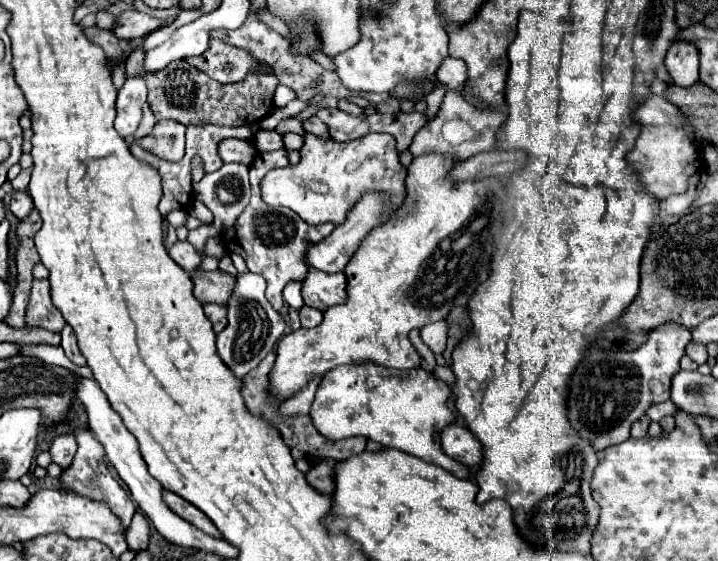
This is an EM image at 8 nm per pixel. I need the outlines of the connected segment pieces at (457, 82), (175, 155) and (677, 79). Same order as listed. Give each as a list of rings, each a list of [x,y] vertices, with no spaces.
[[[450,56],[440,64],[436,70],[436,80],[438,84],[446,86],[448,90],[460,90],[464,80],[466,80],[466,68],[462,60],[452,60]]]
[[[160,120],[148,136],[136,142],[164,160],[180,160],[184,156],[184,130],[180,122]]]
[[[672,42],[664,64],[676,86],[692,86],[698,82],[698,56],[694,44]]]

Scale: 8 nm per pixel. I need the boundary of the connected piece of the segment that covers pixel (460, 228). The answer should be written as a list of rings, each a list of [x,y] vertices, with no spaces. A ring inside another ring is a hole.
[[[424,154],[424,156],[418,156],[412,160],[412,164],[408,166],[406,170],[406,200],[404,200],[404,206],[400,208],[400,212],[396,214],[394,220],[374,228],[366,238],[364,242],[360,242],[360,248],[356,250],[356,254],[352,256],[352,260],[346,264],[344,268],[344,274],[346,274],[346,280],[348,280],[348,286],[346,286],[346,302],[338,304],[338,306],[332,306],[324,312],[324,322],[316,328],[310,328],[310,330],[294,330],[290,332],[288,336],[284,336],[280,342],[278,342],[278,348],[276,348],[276,364],[272,368],[272,374],[270,374],[270,392],[276,396],[276,398],[282,398],[282,400],[288,400],[292,398],[294,394],[298,394],[312,378],[320,378],[324,376],[328,370],[340,366],[340,364],[366,364],[366,362],[374,362],[378,366],[388,366],[388,368],[398,368],[398,370],[410,370],[410,368],[416,368],[420,364],[420,356],[416,352],[416,348],[410,344],[410,338],[408,338],[408,332],[412,328],[422,328],[426,324],[432,324],[432,322],[438,322],[438,320],[444,320],[446,314],[456,308],[456,306],[466,306],[470,296],[474,294],[474,290],[490,276],[490,262],[492,262],[492,250],[496,252],[496,242],[498,242],[498,236],[500,232],[504,230],[504,224],[506,224],[506,218],[508,218],[508,206],[510,200],[508,200],[508,188],[506,188],[506,182],[504,178],[500,176],[488,176],[488,178],[482,178],[482,180],[460,180],[460,182],[452,182],[448,172],[458,164],[460,160],[452,158],[452,156],[444,156],[444,154]]]

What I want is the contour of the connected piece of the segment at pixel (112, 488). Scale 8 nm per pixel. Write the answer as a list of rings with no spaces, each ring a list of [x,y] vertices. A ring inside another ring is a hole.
[[[78,428],[76,430],[76,442],[78,442],[78,452],[74,456],[74,462],[60,476],[62,488],[80,492],[80,494],[84,494],[84,496],[88,496],[92,500],[104,500],[112,508],[112,512],[122,520],[124,528],[128,528],[136,508],[134,508],[132,500],[128,498],[126,490],[112,478],[112,474],[110,474],[110,470],[108,470],[108,466],[104,462],[104,448],[100,448],[100,442],[92,436],[92,432],[88,428]]]

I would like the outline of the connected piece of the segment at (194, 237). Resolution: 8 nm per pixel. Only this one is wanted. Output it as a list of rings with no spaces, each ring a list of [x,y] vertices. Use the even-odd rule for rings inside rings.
[[[212,225],[200,226],[200,228],[196,228],[196,230],[190,230],[190,232],[188,232],[188,242],[194,244],[198,252],[202,252],[202,250],[204,250],[204,245],[208,240],[208,236],[211,236],[210,231],[215,231]]]

